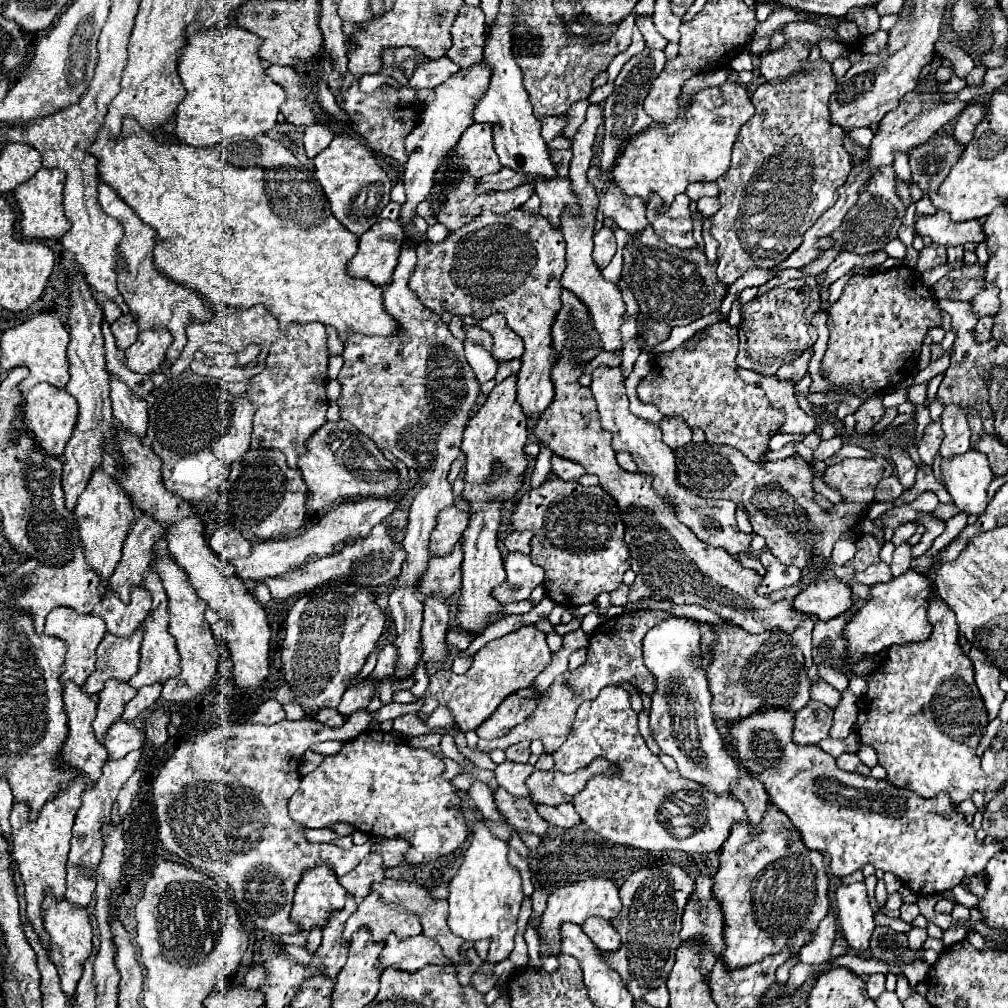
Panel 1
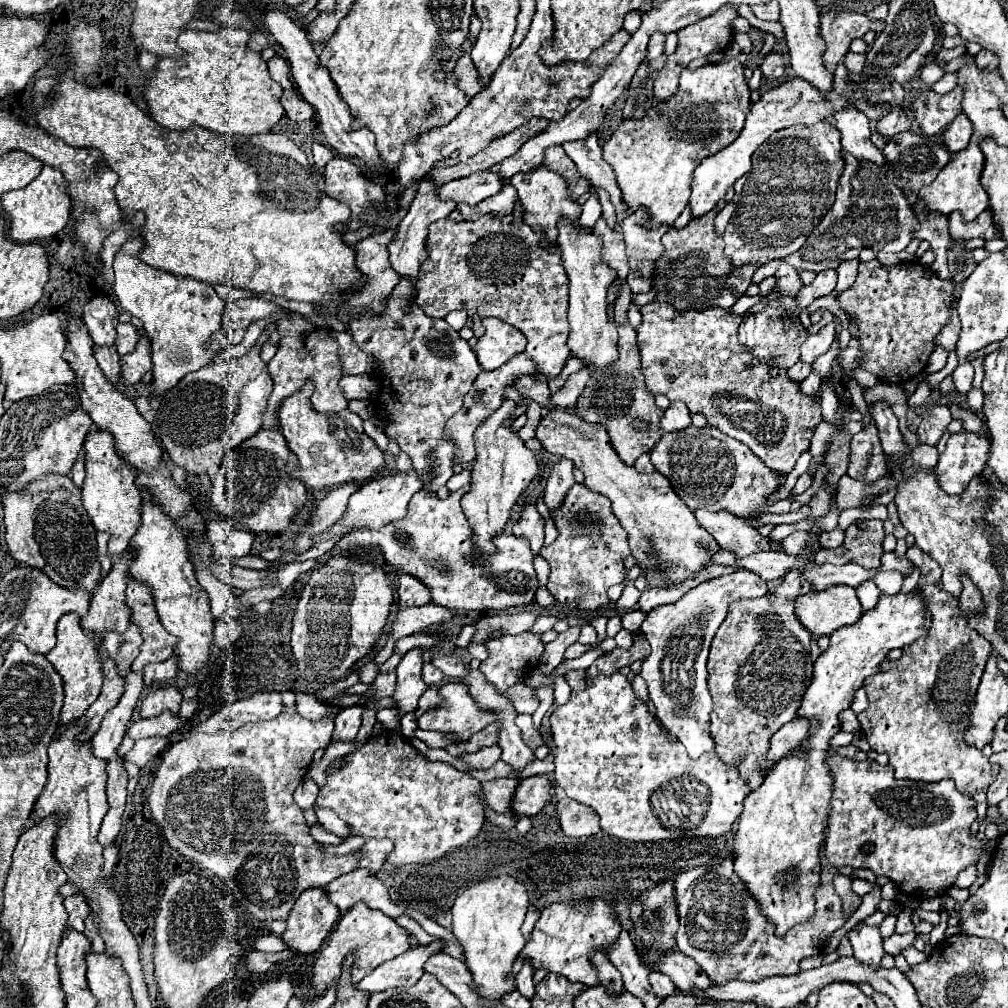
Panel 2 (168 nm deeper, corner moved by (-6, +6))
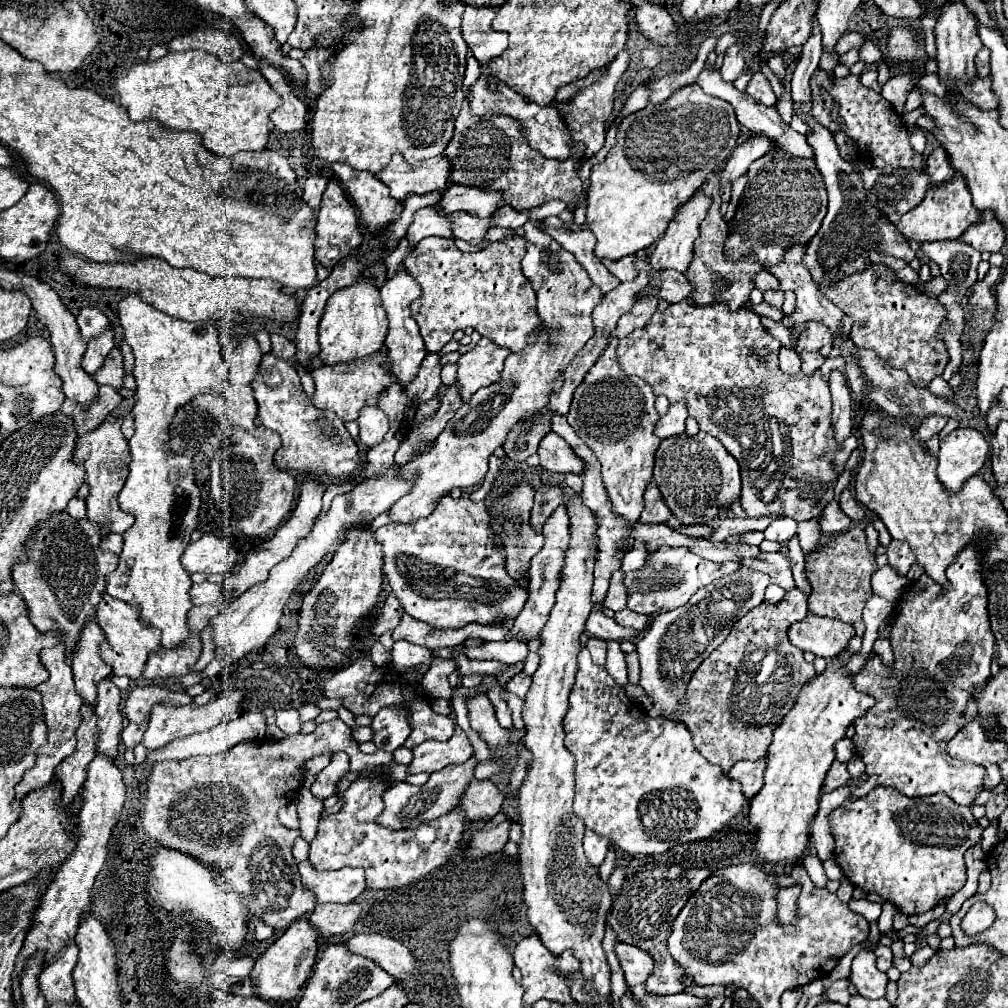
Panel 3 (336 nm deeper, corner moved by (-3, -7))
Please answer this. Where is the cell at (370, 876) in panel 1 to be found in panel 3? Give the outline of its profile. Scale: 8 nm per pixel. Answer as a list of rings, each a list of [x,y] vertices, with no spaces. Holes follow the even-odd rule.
[[[356,901],[350,905],[318,903],[310,915],[310,923],[320,929],[322,937],[344,935],[354,929],[360,915],[362,915],[362,907]]]

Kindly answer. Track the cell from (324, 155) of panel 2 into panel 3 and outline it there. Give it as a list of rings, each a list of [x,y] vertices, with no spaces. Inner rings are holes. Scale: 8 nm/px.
[[[316,173],[316,175],[308,177],[306,183],[304,183],[304,201],[314,211],[318,211],[318,207],[320,207],[320,197],[322,197],[322,193],[326,189],[326,183],[328,183],[328,177],[322,175],[322,173]]]

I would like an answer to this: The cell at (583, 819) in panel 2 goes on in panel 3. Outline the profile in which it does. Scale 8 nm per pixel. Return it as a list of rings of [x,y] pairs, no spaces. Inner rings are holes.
[[[586,829],[584,833],[584,853],[592,865],[600,865],[608,853],[608,839]]]

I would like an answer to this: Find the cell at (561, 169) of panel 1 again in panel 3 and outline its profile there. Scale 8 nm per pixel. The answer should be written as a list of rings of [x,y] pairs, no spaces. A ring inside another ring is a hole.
[[[474,57],[467,58],[463,80],[465,101],[456,119],[454,137],[448,143],[448,149],[444,151],[446,157],[450,157],[454,163],[450,183],[456,185],[472,183],[482,189],[504,191],[504,205],[512,205],[516,211],[530,211],[552,199],[564,201],[566,207],[572,211],[584,189],[576,171],[576,164],[585,156],[586,146],[583,143],[572,144],[572,159],[560,162],[540,155],[539,151],[524,143],[520,123],[516,119],[504,115],[486,115],[486,117],[470,115],[467,91],[480,74],[478,61]]]

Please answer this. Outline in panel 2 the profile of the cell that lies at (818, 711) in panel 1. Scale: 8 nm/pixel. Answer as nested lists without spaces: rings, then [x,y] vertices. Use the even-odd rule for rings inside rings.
[[[799,718],[791,720],[791,722],[787,722],[787,726],[779,728],[771,738],[767,762],[777,762],[779,758],[783,758],[789,750],[793,750],[803,740],[805,732],[807,732],[807,722],[799,722]]]

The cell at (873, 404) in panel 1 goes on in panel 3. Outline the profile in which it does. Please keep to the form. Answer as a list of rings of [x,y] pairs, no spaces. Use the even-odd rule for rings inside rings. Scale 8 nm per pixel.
[[[846,487],[846,489],[842,491],[842,495],[840,495],[840,507],[842,507],[842,511],[844,511],[850,519],[854,519],[854,521],[862,521],[862,519],[864,519],[864,507],[854,499],[850,487]]]

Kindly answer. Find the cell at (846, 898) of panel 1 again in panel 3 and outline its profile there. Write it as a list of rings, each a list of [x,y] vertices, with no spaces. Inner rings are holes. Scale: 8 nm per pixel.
[[[860,949],[860,953],[854,957],[850,981],[866,999],[884,997],[888,977],[876,967],[876,955],[872,949]]]

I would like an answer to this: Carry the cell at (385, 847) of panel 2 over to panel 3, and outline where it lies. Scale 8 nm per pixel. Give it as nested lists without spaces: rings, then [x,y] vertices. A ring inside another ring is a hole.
[[[310,861],[298,865],[302,883],[316,891],[318,903],[350,903],[366,889],[362,869],[344,867],[338,871],[316,871]]]

